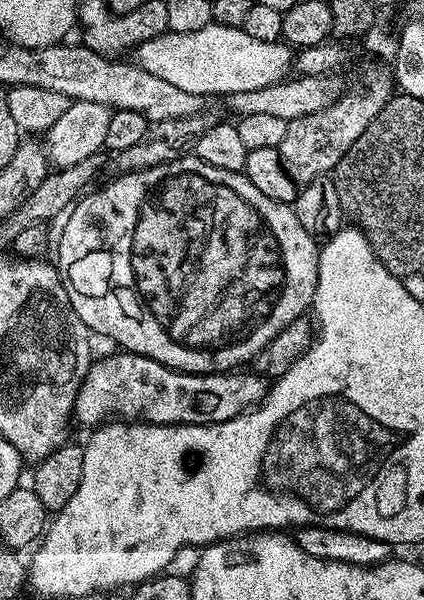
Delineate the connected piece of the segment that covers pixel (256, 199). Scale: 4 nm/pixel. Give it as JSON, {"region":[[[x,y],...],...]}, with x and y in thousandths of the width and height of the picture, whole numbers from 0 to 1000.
{"region":[[[448,258],[325,288],[288,288],[264,298],[269,302],[252,303],[241,315],[222,322],[203,320],[160,350],[144,397],[130,402],[134,455],[144,460],[177,525],[196,532],[212,557],[229,560],[231,555],[269,568],[276,573],[269,577],[292,587],[354,595],[396,615],[420,615],[425,622],[535,622],[575,610],[568,608],[575,602],[578,607],[594,603],[597,595],[611,592],[611,585],[620,585],[620,578],[630,578],[630,572],[639,572],[639,565],[649,565],[667,545],[677,545],[677,538],[719,528],[731,520],[748,470],[750,403],[724,392],[724,385],[715,385],[715,372],[705,372],[689,342],[630,332],[630,325],[620,325],[620,318],[611,318],[611,312],[601,312],[601,305],[592,305],[575,287],[517,285],[517,278],[498,278],[460,258]]]}

